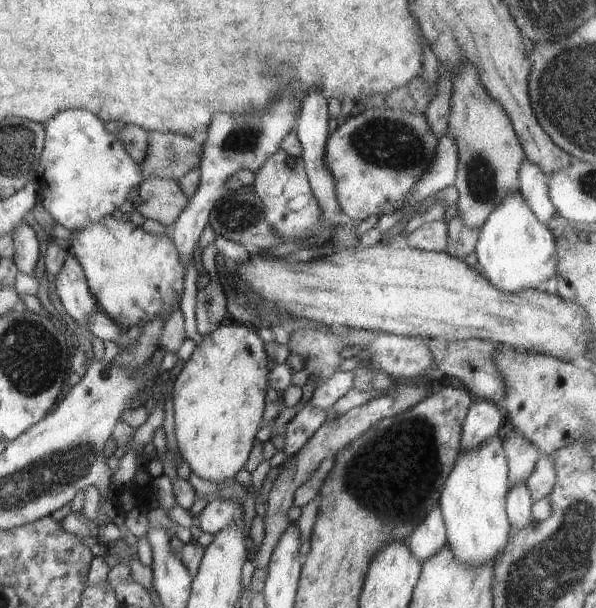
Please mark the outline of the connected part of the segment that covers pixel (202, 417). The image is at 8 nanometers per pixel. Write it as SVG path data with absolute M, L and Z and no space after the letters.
M221 324L195 346L175 380L172 397L177 448L193 474L225 482L243 469L262 426L268 372L265 343L250 325Z

